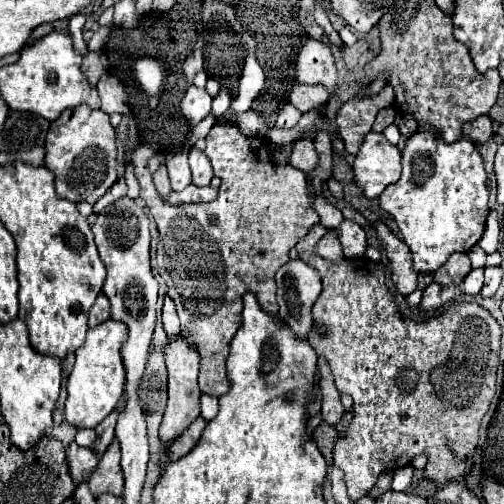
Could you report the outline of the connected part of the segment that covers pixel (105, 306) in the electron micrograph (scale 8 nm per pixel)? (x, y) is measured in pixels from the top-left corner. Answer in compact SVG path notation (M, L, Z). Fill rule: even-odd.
M100 293L96 303L92 305L92 309L88 313L88 325L96 327L96 325L100 325L100 323L104 323L108 319L110 319L110 301Z

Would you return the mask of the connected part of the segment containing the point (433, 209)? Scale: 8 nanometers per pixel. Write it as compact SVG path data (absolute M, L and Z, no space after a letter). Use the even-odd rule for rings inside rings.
M424 123L408 137L402 151L402 177L384 189L380 195L380 207L396 219L402 239L414 255L414 269L418 273L432 273L444 265L444 261L454 251L468 253L478 243L490 213L488 195L490 191L486 187L486 171L478 145L474 145L468 135L460 135L460 139L454 143L444 143L436 129Z

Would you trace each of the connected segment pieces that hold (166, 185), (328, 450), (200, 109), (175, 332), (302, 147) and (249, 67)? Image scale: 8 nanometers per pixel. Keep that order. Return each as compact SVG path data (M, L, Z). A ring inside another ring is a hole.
M160 167L156 173L154 173L154 185L156 185L156 191L166 197L170 195L172 187L170 187L170 181L168 181L168 173L166 173L166 167Z
M322 421L318 425L318 429L314 431L316 437L316 445L320 449L320 453L326 459L326 465L332 467L332 445L334 445L334 437L336 437L336 429L332 425L328 425L326 421Z
M190 87L182 99L182 113L188 119L190 127L198 125L204 117L210 115L210 105L212 105L212 97L208 95L206 89L198 89L198 87Z
M170 297L164 299L162 325L164 325L168 337L178 337L180 335L180 321L178 321L178 315L176 315L176 309L174 309L174 301Z
M310 139L296 141L294 149L288 157L288 165L298 167L300 171L304 171L308 175L316 167L316 163L318 163L318 155L316 155L316 149L314 149L314 143Z
M248 55L246 63L242 67L242 75L240 75L240 85L238 85L238 93L230 103L230 111L232 113L242 113L248 111L254 103L254 99L260 95L260 91L266 85L266 75L264 69L258 65L258 61Z

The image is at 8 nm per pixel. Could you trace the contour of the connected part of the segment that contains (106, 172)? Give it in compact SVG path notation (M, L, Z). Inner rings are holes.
M84 103L78 105L78 109L62 113L48 129L44 165L56 175L58 197L94 205L118 179L118 147L108 115L102 109L92 109Z

